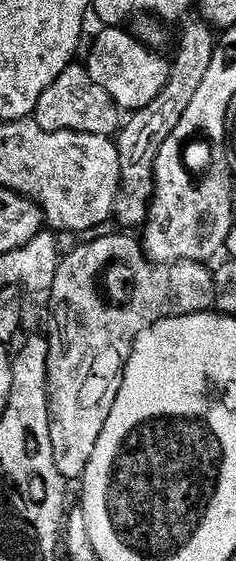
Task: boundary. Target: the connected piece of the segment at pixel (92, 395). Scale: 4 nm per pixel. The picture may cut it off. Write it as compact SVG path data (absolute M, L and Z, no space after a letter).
M109 233L105 237L100 237L98 241L89 241L88 243L80 242L79 247L75 247L71 252L64 254L59 260L59 268L57 269L57 277L53 281L49 292L51 298L51 335L49 334L49 373L47 374L47 407L55 410L51 424L51 440L53 441L53 461L57 461L57 469L63 474L64 480L75 481L82 480L85 469L89 465L89 457L93 457L93 449L97 446L97 437L101 437L101 429L105 425L105 421L109 421L109 413L113 409L113 401L117 401L117 393L119 392L119 384L123 374L123 368L127 365L127 358L131 355L133 345L137 341L137 337L146 327L152 327L157 321L162 319L172 319L174 315L199 315L202 311L211 311L215 307L215 277L210 266L202 263L172 263L170 265L146 265L147 267L139 267L137 271L137 282L135 291L130 300L122 305L112 305L105 298L104 292L101 290L101 280L104 272L111 264L121 263L124 261L134 261L133 259L143 259L145 252L142 242L138 238L135 239L134 234L119 233L123 235L115 235Z

